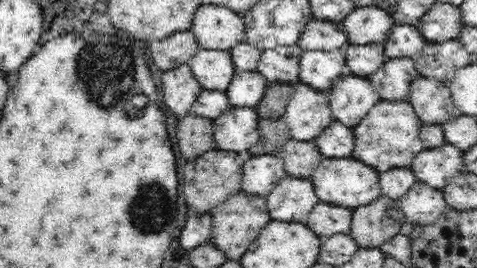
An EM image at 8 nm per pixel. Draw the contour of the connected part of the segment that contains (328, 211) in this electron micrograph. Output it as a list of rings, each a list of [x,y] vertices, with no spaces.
[[[317,202],[309,213],[309,227],[315,231],[319,237],[323,235],[335,235],[335,233],[350,233],[353,209],[341,207],[341,205],[327,205]]]

